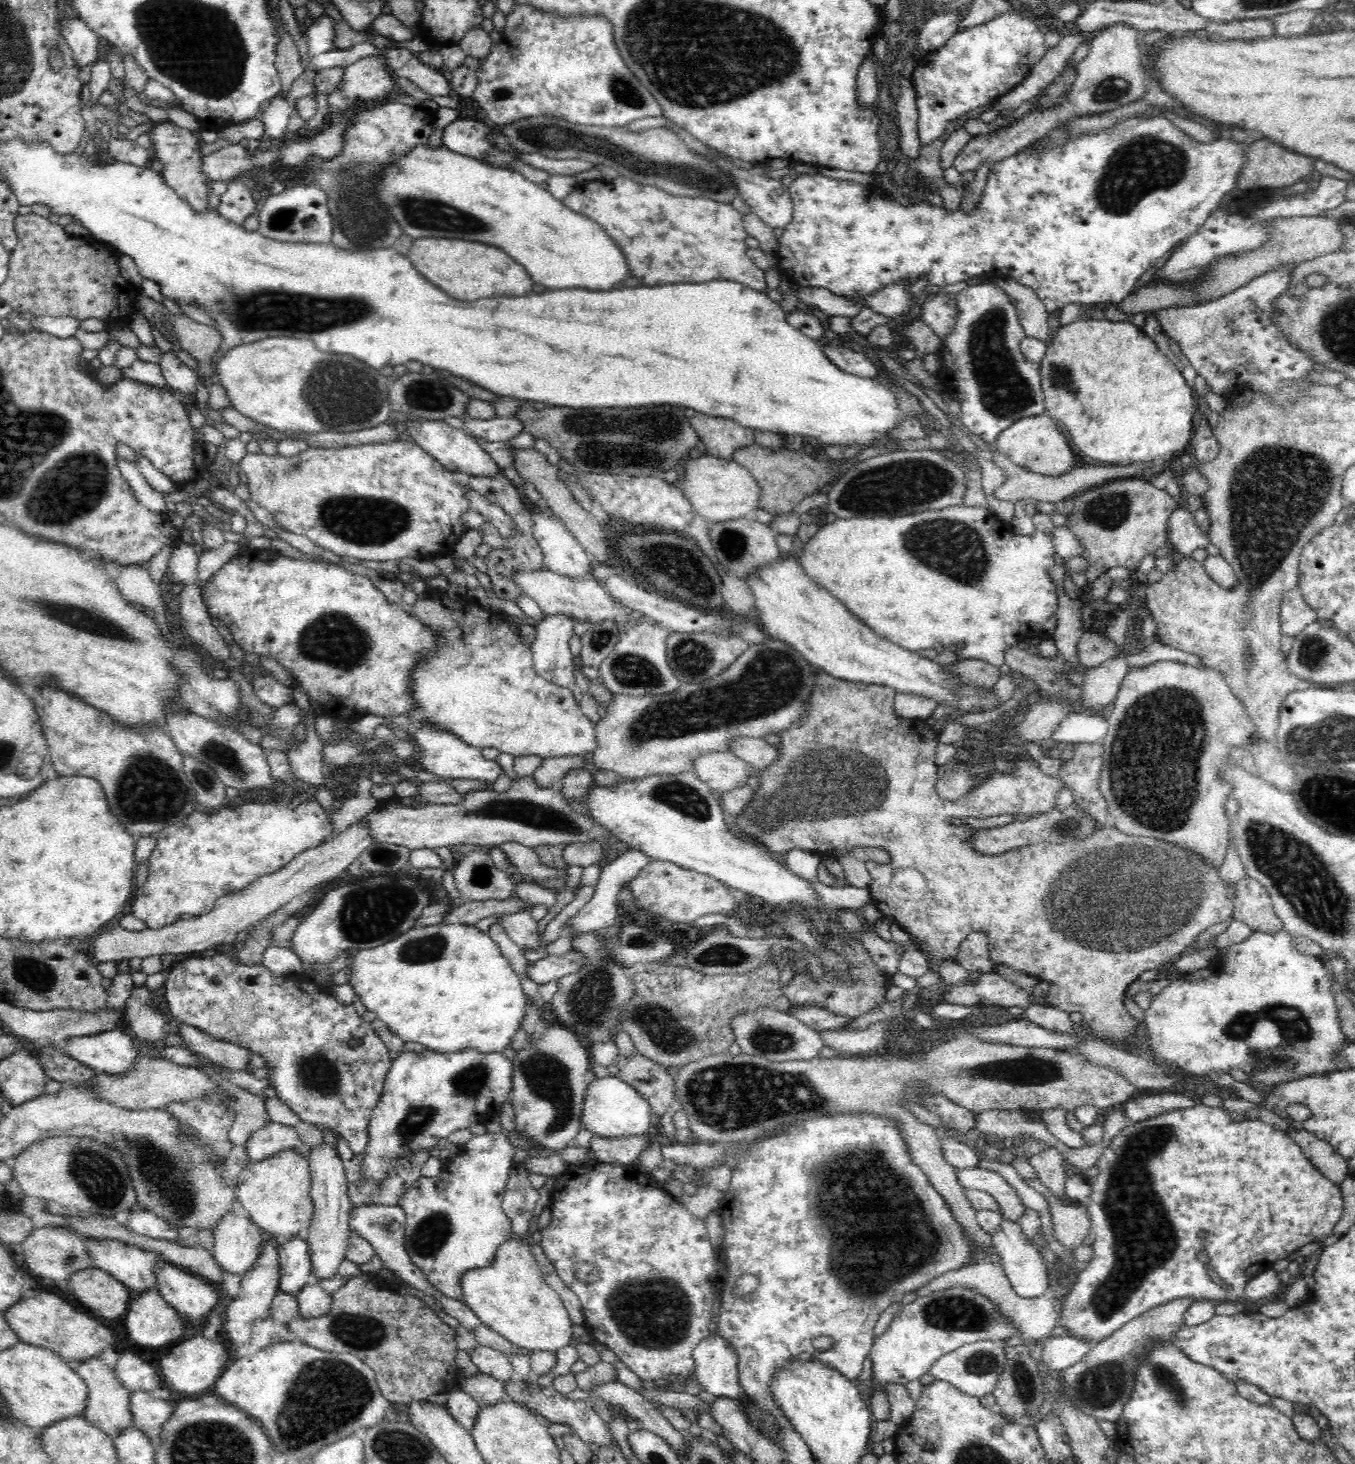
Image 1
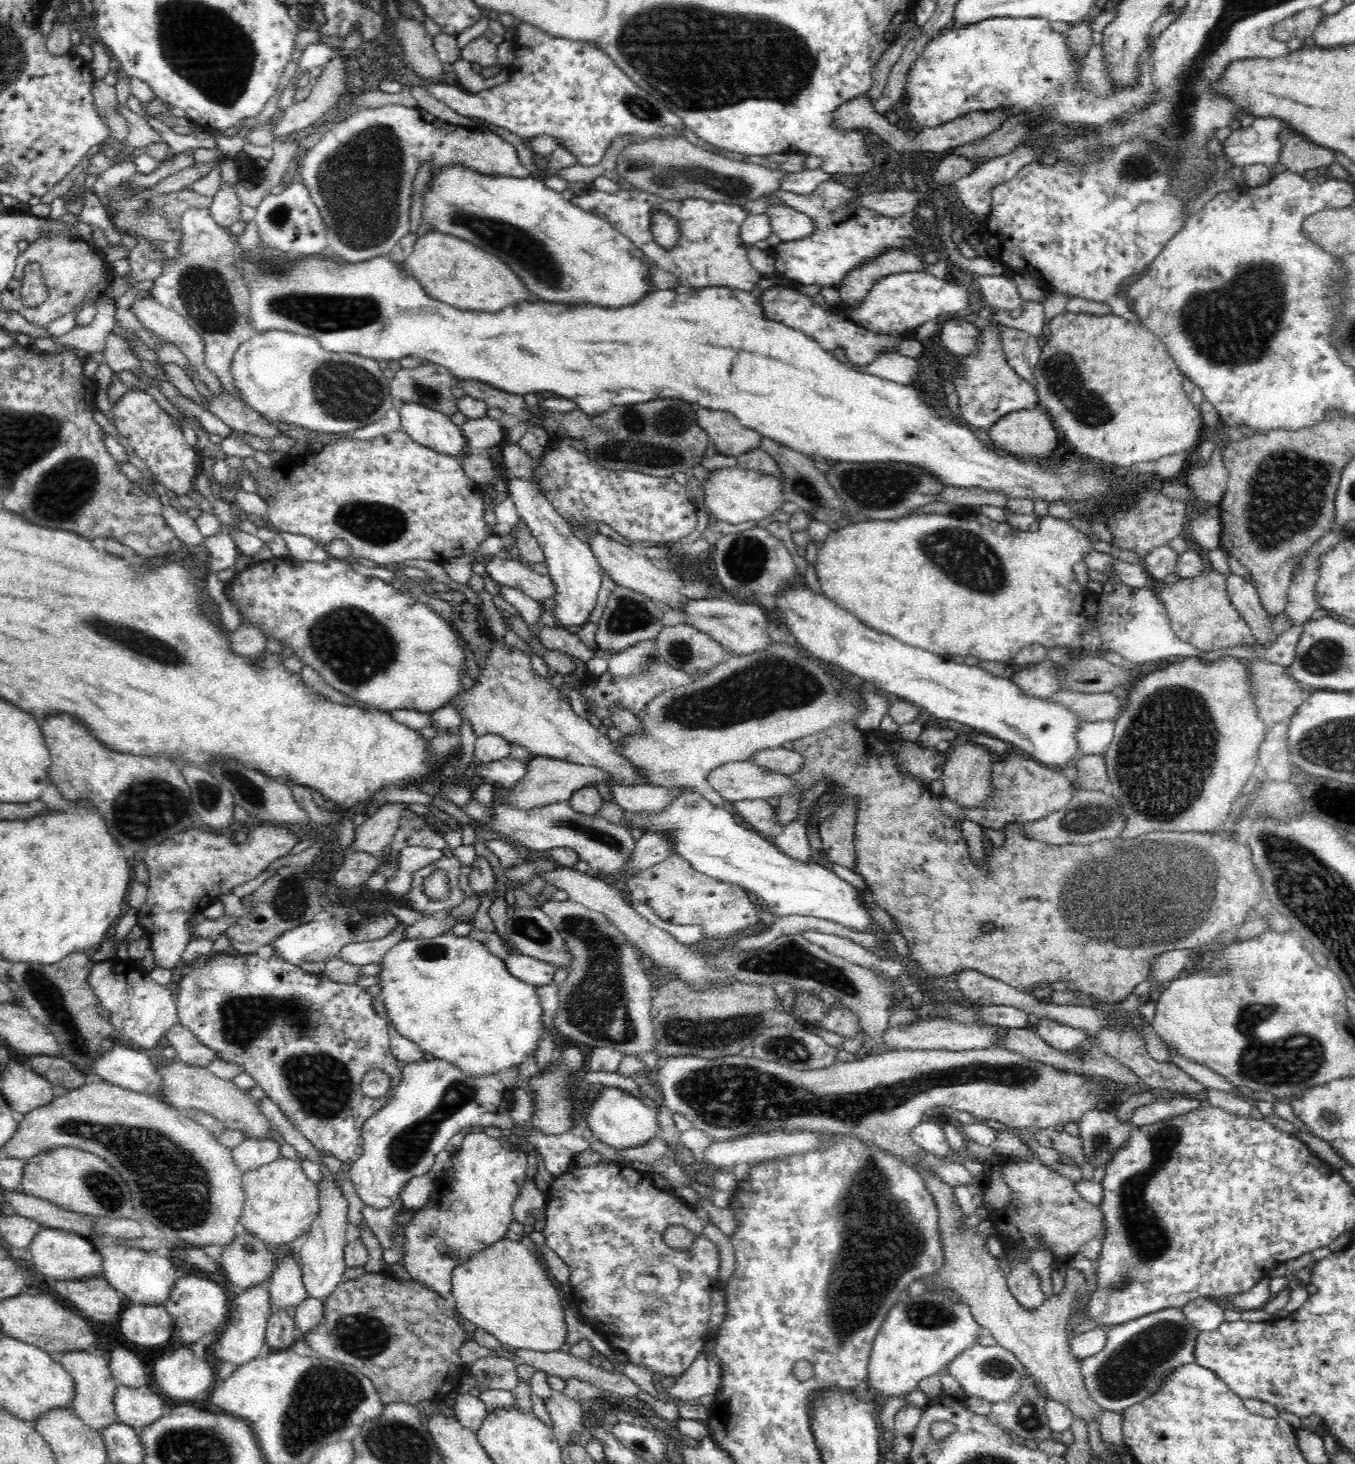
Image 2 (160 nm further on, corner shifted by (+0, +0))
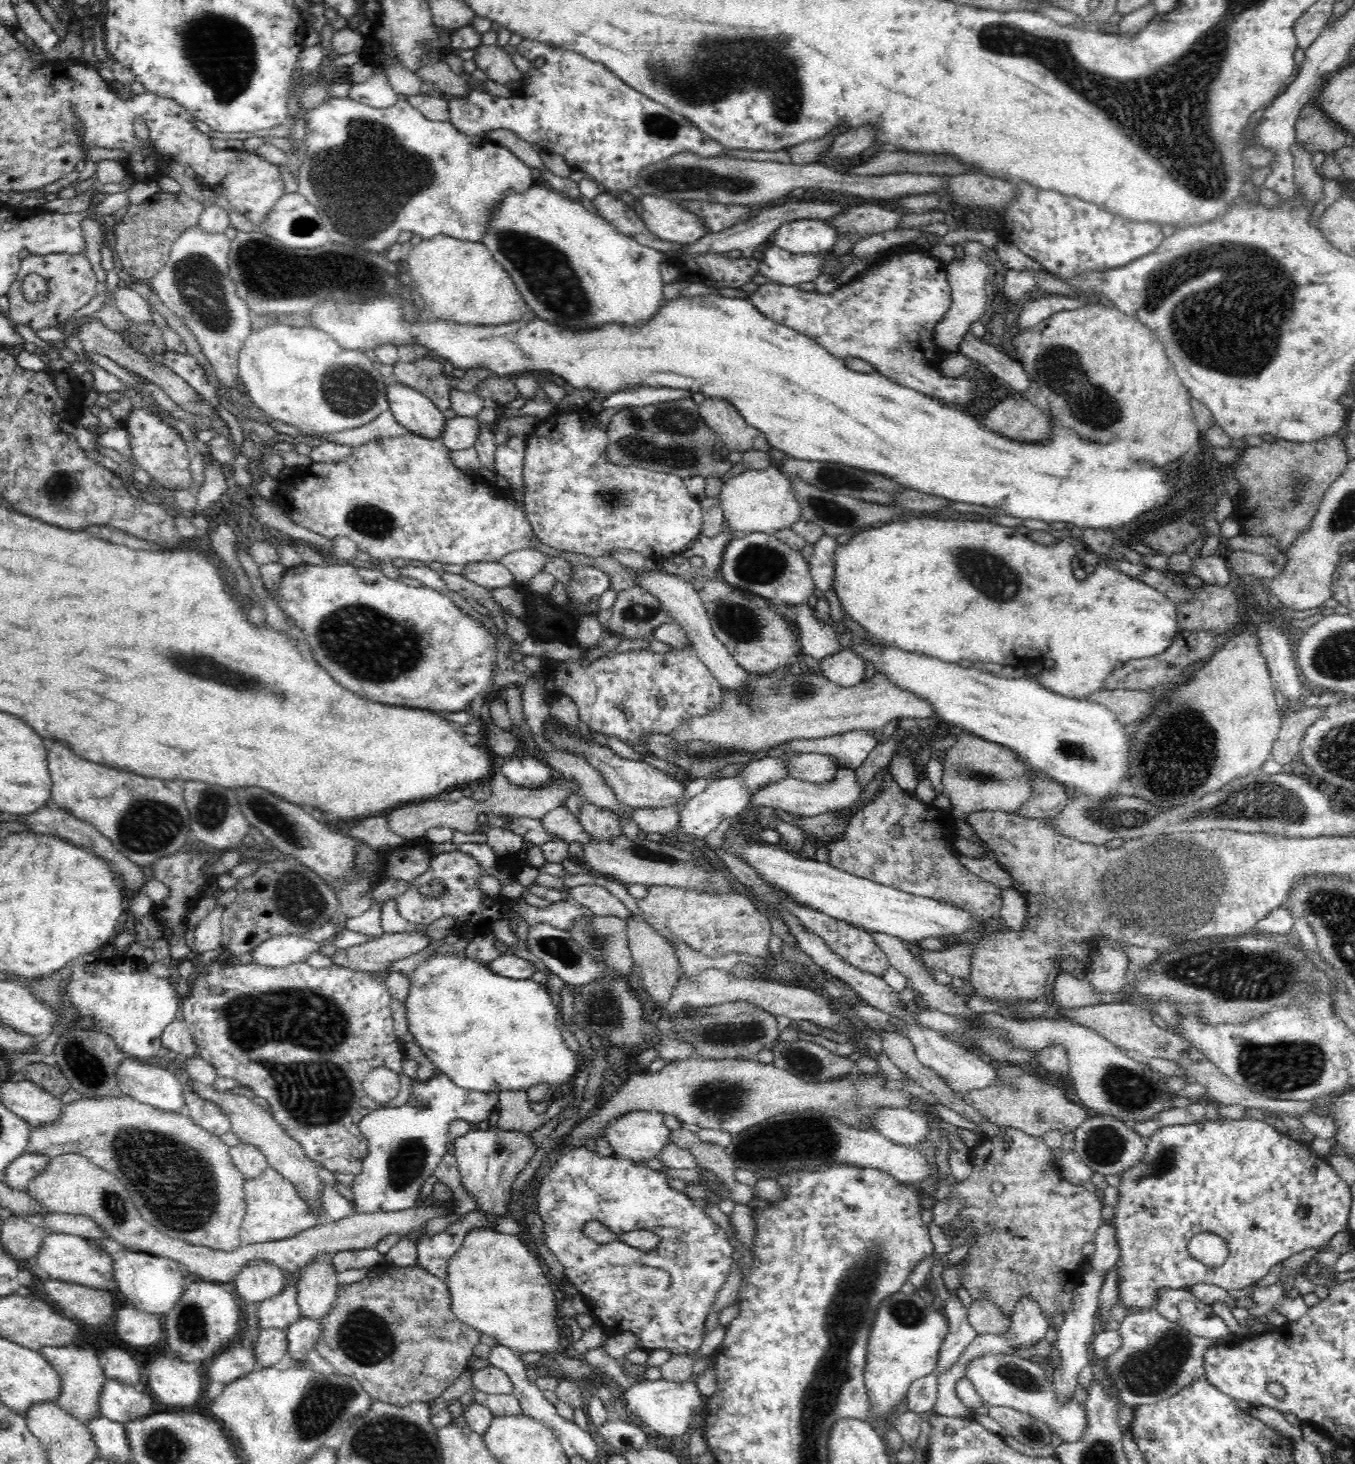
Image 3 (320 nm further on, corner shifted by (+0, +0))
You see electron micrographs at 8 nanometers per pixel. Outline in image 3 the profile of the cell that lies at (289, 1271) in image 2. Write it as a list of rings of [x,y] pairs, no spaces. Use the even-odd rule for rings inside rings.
[[[286,1288],[279,1296],[258,1304],[257,1321],[259,1328],[279,1328],[288,1326],[300,1319],[301,1312],[297,1303],[297,1288]]]

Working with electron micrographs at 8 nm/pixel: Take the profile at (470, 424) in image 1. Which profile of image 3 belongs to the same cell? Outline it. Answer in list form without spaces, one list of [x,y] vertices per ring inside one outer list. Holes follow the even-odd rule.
[[[456,415],[446,419],[444,430],[438,439],[452,451],[470,448],[478,438],[481,423],[484,422],[479,422],[476,417]]]

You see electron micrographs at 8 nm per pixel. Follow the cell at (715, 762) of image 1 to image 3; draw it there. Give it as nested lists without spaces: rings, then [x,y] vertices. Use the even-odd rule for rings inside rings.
[[[840,767],[834,781],[829,783],[811,784],[807,781],[800,781],[789,777],[781,782],[763,787],[756,792],[752,792],[750,807],[771,807],[798,816],[814,817],[854,807],[861,800],[860,796],[862,796],[864,788],[865,786],[858,784],[854,770]]]

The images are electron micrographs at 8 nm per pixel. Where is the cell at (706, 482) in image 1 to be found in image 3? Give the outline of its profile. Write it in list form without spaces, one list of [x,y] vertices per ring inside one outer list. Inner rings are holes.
[[[774,466],[766,470],[746,470],[726,481],[718,498],[721,500],[723,516],[732,530],[742,532],[766,532],[791,528],[798,522],[800,503],[794,495],[790,478]]]

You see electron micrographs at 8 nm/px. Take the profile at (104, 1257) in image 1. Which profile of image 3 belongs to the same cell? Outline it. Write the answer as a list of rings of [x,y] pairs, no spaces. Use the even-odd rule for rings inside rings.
[[[128,1251],[120,1260],[114,1262],[113,1280],[116,1282],[116,1289],[129,1304],[134,1304],[144,1312],[163,1317],[180,1302],[188,1285],[192,1284],[186,1279],[184,1269],[180,1270],[180,1265],[170,1258]]]

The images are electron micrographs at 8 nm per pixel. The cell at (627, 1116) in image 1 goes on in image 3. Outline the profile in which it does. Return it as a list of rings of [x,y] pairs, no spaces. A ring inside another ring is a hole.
[[[647,1110],[622,1114],[606,1126],[603,1136],[618,1157],[635,1161],[658,1159],[658,1154],[671,1143],[664,1114]]]

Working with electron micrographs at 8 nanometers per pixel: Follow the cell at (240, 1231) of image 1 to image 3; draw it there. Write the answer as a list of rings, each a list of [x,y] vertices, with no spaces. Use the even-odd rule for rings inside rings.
[[[253,1261],[244,1266],[233,1282],[242,1304],[259,1304],[279,1296],[287,1288],[282,1269],[266,1261]]]

